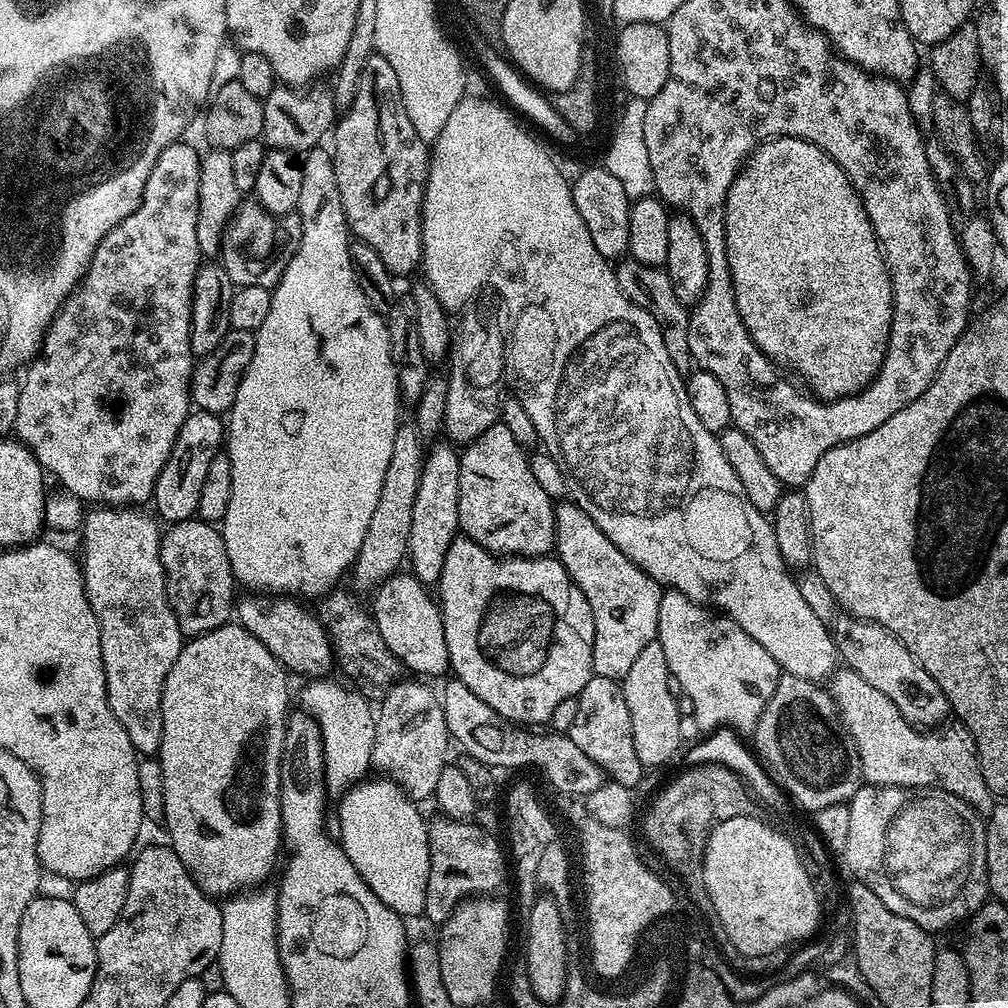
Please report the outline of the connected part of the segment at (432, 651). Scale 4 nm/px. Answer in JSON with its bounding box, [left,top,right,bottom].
[370,570,449,676]

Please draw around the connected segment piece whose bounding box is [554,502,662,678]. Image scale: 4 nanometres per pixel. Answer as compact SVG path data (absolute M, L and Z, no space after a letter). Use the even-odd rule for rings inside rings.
M560 502L556 510L555 555L568 571L569 581L588 599L592 611L592 670L598 676L623 678L634 658L658 636L658 610L662 586L646 574L582 509L579 503Z

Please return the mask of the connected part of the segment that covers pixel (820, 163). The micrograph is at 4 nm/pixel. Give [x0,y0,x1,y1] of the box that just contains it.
[723,136,892,401]

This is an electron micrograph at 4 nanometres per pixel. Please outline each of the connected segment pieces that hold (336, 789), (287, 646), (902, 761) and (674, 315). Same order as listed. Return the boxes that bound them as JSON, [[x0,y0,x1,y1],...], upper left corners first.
[[304,678,376,798],[234,594,334,674],[830,667,994,809],[615,258,694,374]]

